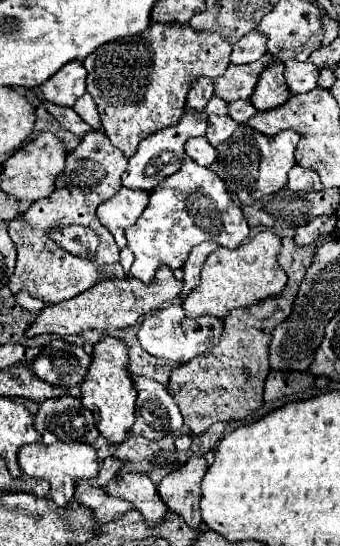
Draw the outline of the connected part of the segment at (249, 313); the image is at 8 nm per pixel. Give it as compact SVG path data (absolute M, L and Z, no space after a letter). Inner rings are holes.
M290 237L282 239L282 249L278 255L278 265L288 273L288 285L278 297L270 297L260 305L234 309L224 319L224 335L218 345L214 345L206 355L196 357L172 371L168 391L182 411L184 425L192 435L204 433L216 421L242 421L244 417L256 413L262 407L262 389L268 365L268 347L272 339L272 329L282 323L292 311L292 301L298 293L298 285L304 279L306 267L312 261L314 249L324 237L310 247L298 247Z

